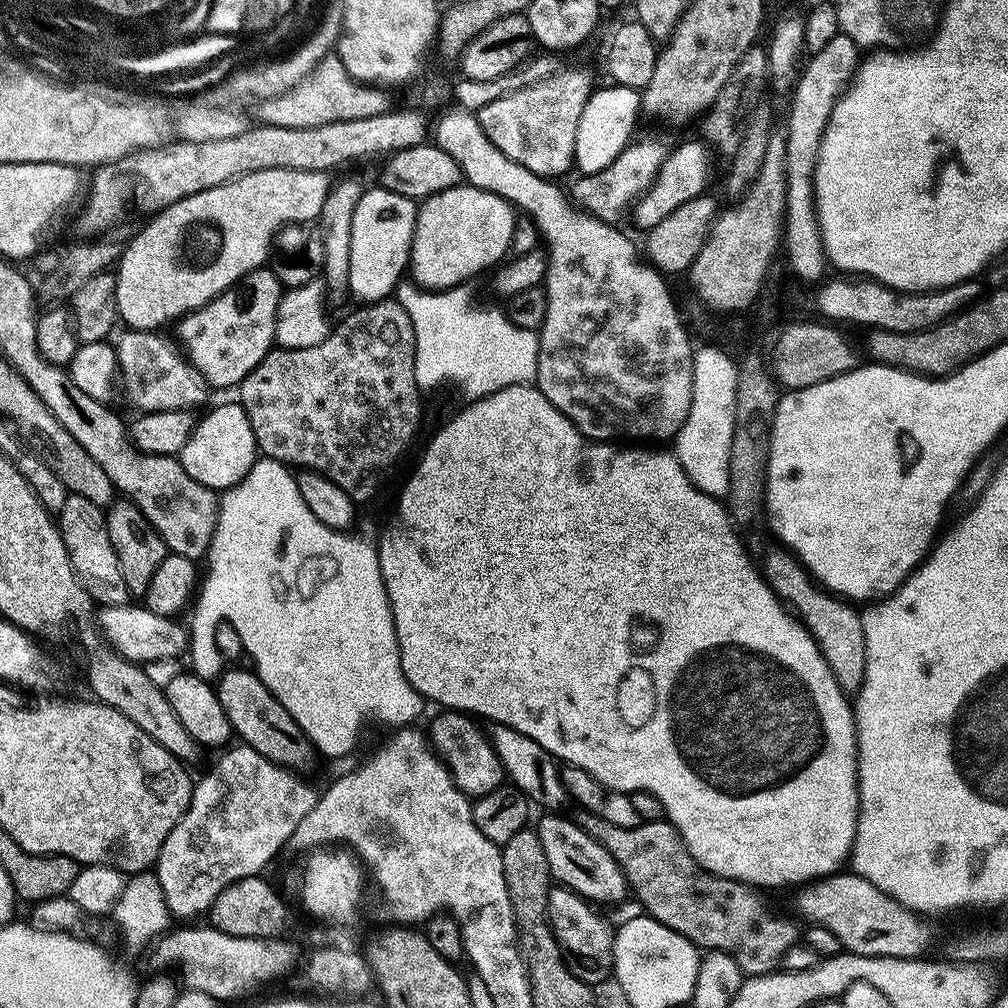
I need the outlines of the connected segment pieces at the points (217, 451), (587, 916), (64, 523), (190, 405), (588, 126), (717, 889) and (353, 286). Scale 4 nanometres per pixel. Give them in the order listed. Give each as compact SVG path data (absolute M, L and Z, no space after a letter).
M238 402L214 409L197 423L190 442L183 448L179 461L190 478L215 492L236 487L248 476L259 459L260 451L248 415Z
M554 886L548 894L548 921L555 938L569 957L575 976L593 988L599 987L613 975L617 934L617 929L595 912L587 901L563 886Z
M69 495L66 506L58 513L58 523L70 554L72 569L87 585L93 597L99 603L101 600L104 606L127 605L130 600L128 587L118 562L118 554L110 542L105 509L94 506L94 502L86 502L86 498L81 496Z
M124 330L120 341L115 341L122 392L128 395L128 400L137 408L137 413L186 412L196 410L199 404L207 402L210 395L208 385L188 363L183 351L173 341L172 344L164 334L131 330Z
M607 87L601 92L600 89L593 91L590 102L586 102L586 110L582 113L582 122L578 122L575 167L581 168L580 172L585 176L596 175L615 162L633 143L636 123L642 120L641 93L637 89Z
M580 810L575 813L574 819L577 824L579 824L580 829L582 829L586 834L590 834L590 838L594 838L598 843L602 845L606 850L610 850L610 854L614 858L614 862L618 862L618 866L626 874L628 879L628 887L640 899L640 904L645 913L651 916L652 919L657 920L662 926L666 926L670 930L674 930L678 934L682 934L690 941L692 944L696 945L697 949L707 950L708 952L725 952L730 958L736 960L738 966L741 968L745 977L751 978L754 976L766 976L775 971L777 971L778 965L784 959L784 953L788 951L788 947L784 944L778 943L778 938L776 937L777 930L785 927L786 920L782 917L776 917L775 914L768 909L768 904L763 900L761 893L757 889L747 885L739 884L737 880L724 880L721 876L716 876L712 872L707 872L700 865L699 862L694 858L694 854L690 854L690 850L686 846L686 842L682 838L682 834L674 827L674 825L669 824L667 819L654 822L653 824L643 823L636 827L634 830L622 830L622 826L610 826L610 822L602 822L602 818L597 816L591 816L588 812Z
M379 186L373 188L373 192L372 189L365 191L354 212L346 281L348 290L351 290L364 306L379 304L380 301L389 299L409 275L418 211L417 201L407 200L402 198L402 194L387 192Z

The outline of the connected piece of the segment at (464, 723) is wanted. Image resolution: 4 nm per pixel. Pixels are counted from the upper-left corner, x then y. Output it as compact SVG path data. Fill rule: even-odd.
M444 710L439 714L441 716L434 717L432 725L426 728L426 735L433 752L448 767L448 773L454 778L458 790L469 798L479 798L494 794L505 787L504 767L495 746L492 745L489 733L483 732L471 715L451 710Z

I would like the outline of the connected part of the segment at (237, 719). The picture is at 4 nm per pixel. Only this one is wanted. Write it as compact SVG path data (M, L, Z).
M244 668L225 671L215 689L218 702L222 702L222 710L226 710L226 718L230 718L233 733L245 745L262 754L263 758L297 774L303 773L303 768L310 767L312 759L317 759L318 753L308 740L308 735L295 724L290 714L286 714L286 706L274 698L255 671L248 669L247 672Z

